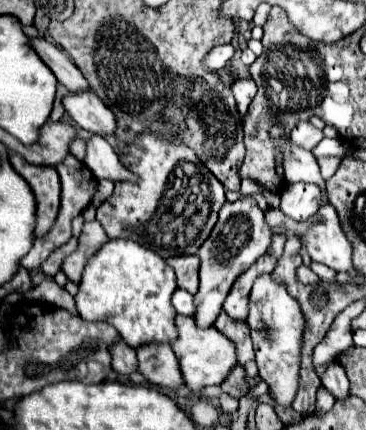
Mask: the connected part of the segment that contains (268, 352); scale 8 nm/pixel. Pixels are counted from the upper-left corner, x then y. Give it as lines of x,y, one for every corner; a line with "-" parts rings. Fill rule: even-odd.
264,274
252,286
250,312
246,322
252,334
260,378
270,386
276,402
290,406
298,386
300,334
304,330
304,316
298,302
288,294
286,286
280,286
276,280
272,280
272,274

